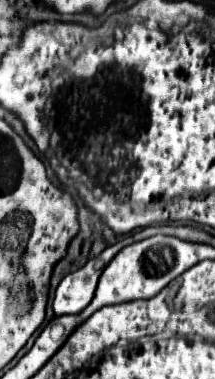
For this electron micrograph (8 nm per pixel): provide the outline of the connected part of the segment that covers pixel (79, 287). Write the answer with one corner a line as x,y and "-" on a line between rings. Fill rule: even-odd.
154,225
154,227
146,227
134,235
124,237
122,241
110,245
108,249
104,249
96,259
88,261
82,269
66,275
58,289
56,289
56,297
54,297
54,313
56,315
70,315
70,313
80,313
94,297
96,285
98,285
98,277
102,275
104,267
112,261
112,257
126,245
152,237
152,235
174,235
176,227
174,225

